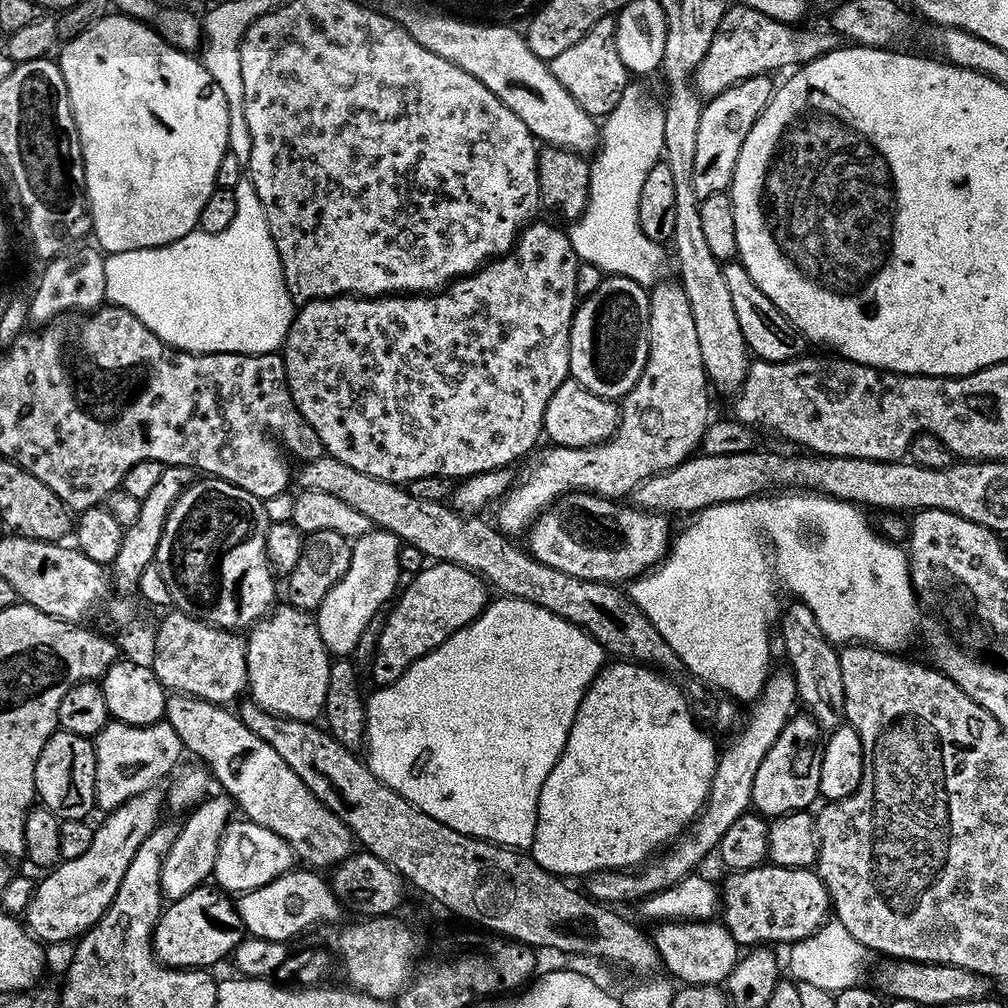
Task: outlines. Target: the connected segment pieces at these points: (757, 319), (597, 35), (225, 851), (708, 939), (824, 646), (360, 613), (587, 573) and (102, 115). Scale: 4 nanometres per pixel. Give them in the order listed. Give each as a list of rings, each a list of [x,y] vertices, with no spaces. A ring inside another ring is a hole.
[[[728,262],[723,265],[726,287],[730,290],[730,299],[734,302],[734,314],[738,316],[738,326],[742,326],[742,338],[748,343],[749,353],[753,357],[770,362],[795,360],[806,352],[806,341],[795,326],[780,313],[778,306],[754,286],[748,272],[739,262]]]
[[[610,15],[594,22],[590,30],[574,46],[562,50],[558,58],[550,62],[554,78],[562,84],[566,94],[578,102],[578,106],[593,118],[608,116],[618,106],[626,86],[630,83],[628,67],[618,58],[618,46],[616,45],[616,16]]]
[[[233,819],[225,826],[212,867],[215,883],[229,894],[253,892],[294,868],[292,847],[281,836],[274,834],[274,830],[266,830],[266,826],[258,826],[253,820],[239,819]]]
[[[664,922],[654,932],[661,965],[684,984],[723,985],[738,959],[738,946],[720,922]]]
[[[792,602],[780,620],[780,636],[784,639],[784,652],[788,655],[788,662],[792,676],[796,679],[796,695],[801,705],[805,704],[807,711],[821,729],[831,730],[841,723],[844,714],[844,687],[842,686],[842,666],[837,645],[825,636],[818,626],[810,606],[799,602]]]
[[[368,531],[372,532],[354,540],[350,554],[350,566],[346,574],[342,574],[342,578],[332,587],[330,594],[322,598],[319,608],[314,613],[322,642],[328,653],[336,658],[344,658],[355,653],[358,638],[362,638],[362,630],[366,630],[368,624],[381,615],[382,609],[393,599],[401,583],[400,550],[402,542],[393,532]]]
[[[587,491],[574,492],[560,497],[531,521],[532,533],[528,536],[528,544],[526,543],[527,551],[546,566],[554,566],[554,570],[574,574],[583,580],[602,580],[605,582],[624,582],[620,580],[625,580],[628,582],[647,573],[653,566],[659,565],[669,551],[668,524],[664,521],[667,519],[654,511],[637,510],[635,507],[628,508],[623,512],[616,504],[619,503]],[[600,520],[605,520],[612,532],[624,528],[624,536],[600,537]]]
[[[123,14],[104,16],[97,24],[90,26],[90,30],[78,34],[78,38],[67,41],[59,49],[59,52],[58,63],[62,70],[62,78],[66,82],[66,90],[82,146],[92,232],[94,237],[96,236],[97,242],[101,244],[99,247],[108,254],[130,252],[139,248],[163,248],[165,244],[172,244],[175,240],[182,239],[183,236],[193,235],[200,222],[202,206],[206,206],[206,202],[211,198],[213,192],[217,191],[218,166],[224,155],[229,152],[230,114],[226,106],[226,94],[222,94],[218,82],[214,82],[210,78],[203,63],[195,55],[173,48],[155,27],[149,26],[145,21],[135,20]]]

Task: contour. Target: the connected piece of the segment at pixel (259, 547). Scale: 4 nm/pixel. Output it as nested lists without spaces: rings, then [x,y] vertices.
[[[196,478],[184,490],[179,498],[173,503],[172,509],[165,519],[165,526],[162,530],[161,541],[158,542],[156,548],[155,563],[160,569],[162,578],[168,580],[170,586],[170,594],[172,595],[172,604],[179,611],[184,612],[187,616],[192,616],[195,620],[205,620],[208,624],[213,624],[216,628],[227,628],[229,630],[240,630],[240,627],[251,626],[261,619],[273,607],[276,592],[278,596],[278,584],[272,581],[274,577],[273,571],[267,562],[267,556],[264,553],[264,542],[268,533],[268,519],[266,518],[266,510],[264,509],[264,501],[257,498],[254,494],[250,494],[246,490],[242,490],[242,486],[234,486],[225,480],[215,478]]]

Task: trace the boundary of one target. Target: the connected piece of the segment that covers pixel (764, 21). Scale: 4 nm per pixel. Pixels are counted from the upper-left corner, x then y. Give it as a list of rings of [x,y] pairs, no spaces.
[[[736,2],[733,8],[732,5],[725,7],[714,38],[710,42],[710,50],[706,50],[706,58],[702,58],[696,68],[696,91],[701,97],[711,98],[746,78],[776,74],[779,68],[795,69],[822,58],[838,47],[835,32],[815,32],[812,28],[800,27],[804,26],[783,24],[781,20],[770,18],[743,2]]]

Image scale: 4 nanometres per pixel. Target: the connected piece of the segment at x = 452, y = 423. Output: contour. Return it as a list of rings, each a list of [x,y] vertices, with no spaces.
[[[533,222],[524,229],[516,238],[516,246],[506,256],[493,259],[484,265],[478,271],[472,273],[471,276],[464,276],[458,281],[448,285],[447,288],[428,295],[416,294],[409,298],[404,294],[393,294],[391,296],[378,296],[369,298],[366,296],[333,296],[331,300],[312,300],[309,304],[303,305],[293,315],[292,324],[288,328],[288,333],[282,345],[282,355],[284,358],[284,369],[286,370],[286,378],[288,379],[288,389],[294,398],[294,406],[298,406],[298,410],[302,414],[305,425],[314,430],[314,434],[318,434],[318,438],[322,442],[325,453],[334,458],[338,458],[338,462],[346,462],[346,466],[354,466],[354,470],[362,470],[362,474],[370,474],[379,480],[385,480],[391,484],[401,486],[407,485],[408,481],[414,478],[426,478],[427,476],[450,476],[453,478],[467,478],[469,476],[477,476],[483,472],[493,472],[499,468],[508,468],[512,466],[519,456],[524,456],[536,444],[536,439],[541,439],[544,430],[544,415],[546,414],[546,406],[550,402],[550,398],[554,394],[554,390],[558,390],[558,386],[562,386],[564,380],[569,379],[568,371],[568,347],[570,346],[570,330],[572,329],[572,316],[576,312],[578,297],[576,294],[576,269],[578,261],[574,254],[574,246],[570,242],[568,232],[565,229],[555,228],[552,224],[540,224],[541,222]]]

